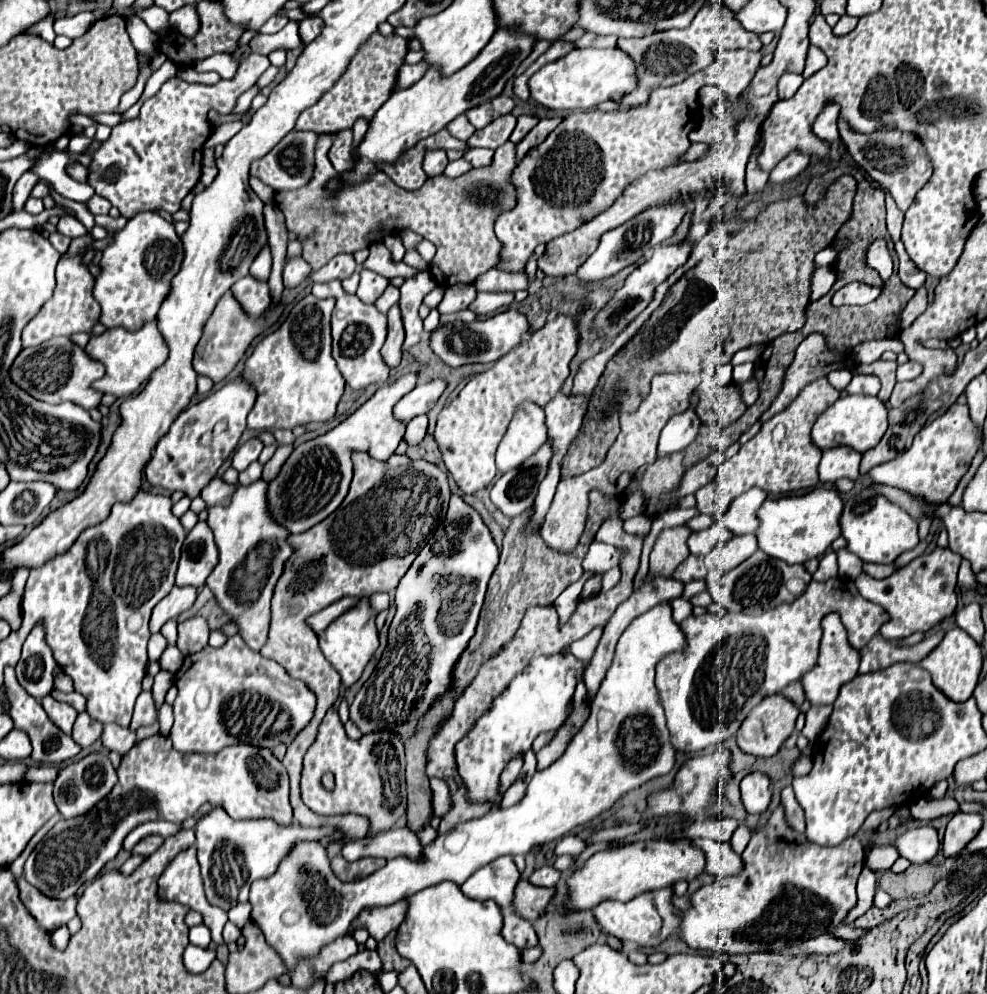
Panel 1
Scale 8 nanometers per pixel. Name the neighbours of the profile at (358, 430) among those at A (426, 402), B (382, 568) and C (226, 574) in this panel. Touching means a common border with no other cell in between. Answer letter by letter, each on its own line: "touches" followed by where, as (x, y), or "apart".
A: touches (399, 401)
B: touches (349, 487)
C: touches (272, 514)

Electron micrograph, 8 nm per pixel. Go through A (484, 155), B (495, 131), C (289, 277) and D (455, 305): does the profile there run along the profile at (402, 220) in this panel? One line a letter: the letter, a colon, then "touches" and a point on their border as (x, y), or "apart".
A: touches (486, 166)
B: touches (501, 145)
C: touches (306, 262)
D: touches (458, 284)

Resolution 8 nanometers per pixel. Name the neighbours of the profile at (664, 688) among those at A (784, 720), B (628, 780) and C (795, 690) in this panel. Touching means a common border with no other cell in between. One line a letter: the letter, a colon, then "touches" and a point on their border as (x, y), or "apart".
A: touches (752, 710)
B: touches (657, 691)
C: touches (788, 684)

